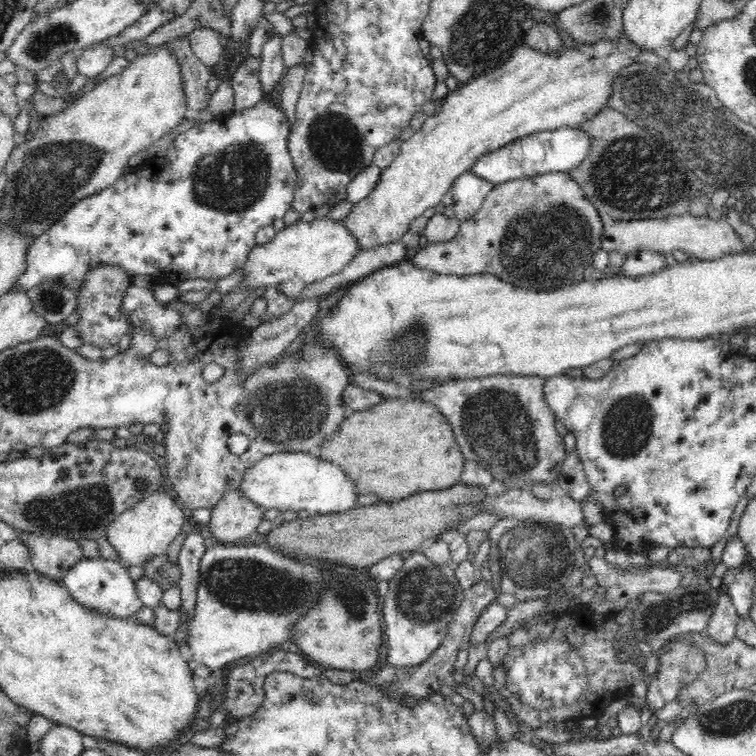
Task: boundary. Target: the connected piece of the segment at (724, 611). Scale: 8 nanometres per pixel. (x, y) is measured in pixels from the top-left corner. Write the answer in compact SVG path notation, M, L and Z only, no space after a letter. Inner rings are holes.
M720 588L717 597L717 606L708 626L708 634L720 644L726 644L736 636L739 617L726 589Z

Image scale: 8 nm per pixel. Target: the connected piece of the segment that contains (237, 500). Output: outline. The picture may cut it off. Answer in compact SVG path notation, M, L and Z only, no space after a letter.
M238 489L228 491L214 504L206 528L220 545L239 544L260 526L262 511Z

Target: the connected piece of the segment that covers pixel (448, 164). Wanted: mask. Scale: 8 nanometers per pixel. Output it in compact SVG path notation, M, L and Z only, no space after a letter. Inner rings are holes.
M622 36L617 41L600 41L597 43L584 43L575 44L577 48L574 47L571 51L564 52L562 56L547 56L546 53L538 52L531 46L522 42L516 46L508 60L504 62L500 68L492 72L488 72L480 76L478 79L472 79L466 84L461 84L454 91L448 93L446 98L443 100L442 108L438 112L434 112L432 115L427 115L427 119L424 121L422 127L416 130L410 138L401 142L398 156L394 158L390 166L381 169L380 177L378 182L374 185L373 190L369 196L366 196L362 201L353 205L352 211L342 220L340 223L344 224L344 227L350 231L350 235L354 235L354 239L358 241L358 252L368 249L373 249L397 240L400 240L404 234L409 231L409 226L412 221L419 216L422 216L426 210L429 208L435 208L441 202L443 202L444 196L449 192L449 188L452 183L462 174L471 170L471 168L478 162L478 159L486 156L490 152L494 152L496 149L502 148L518 139L522 139L526 136L531 136L538 132L552 131L560 128L575 128L582 125L586 120L592 119L596 116L600 110L605 108L607 101L610 99L613 80L615 75L625 67L631 66L633 62L636 62L637 56L642 54L642 51L638 47L634 46L634 43L630 43L626 37Z

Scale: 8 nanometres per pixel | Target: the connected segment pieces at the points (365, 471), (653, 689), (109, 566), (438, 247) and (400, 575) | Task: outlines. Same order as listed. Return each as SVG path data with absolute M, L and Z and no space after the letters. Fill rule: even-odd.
M404 397L384 398L366 410L356 410L344 416L338 430L328 434L322 444L318 444L316 457L342 468L354 483L358 495L375 495L377 502L382 503L405 499L426 490L450 488L459 483L466 461L444 415L430 402Z
M670 643L658 657L660 674L652 678L645 698L653 714L676 699L681 687L694 681L706 666L702 650L690 643Z
M83 556L66 572L63 584L82 606L110 617L134 619L138 610L143 607L136 593L135 582L130 578L129 570L114 560L104 558L98 560L98 558Z
M548 172L536 176L524 176L524 178L514 178L494 184L492 191L486 196L482 208L473 217L461 223L458 234L446 242L428 242L422 248L413 250L409 257L410 262L418 268L423 268L438 274L454 274L458 276L468 276L476 273L488 273L500 276L512 284L522 288L534 288L535 290L548 290L548 288L558 288L562 282L574 282L574 280L584 279L584 266L592 263L592 256L600 250L600 234L602 234L602 220L596 211L596 208L583 196L578 183L564 172Z
M421 550L405 555L403 568L389 581L388 594L384 596L384 634L386 634L386 662L399 669L423 665L446 638L448 627L454 621L456 610L464 601L466 592L460 587L456 572L446 564L431 562Z

